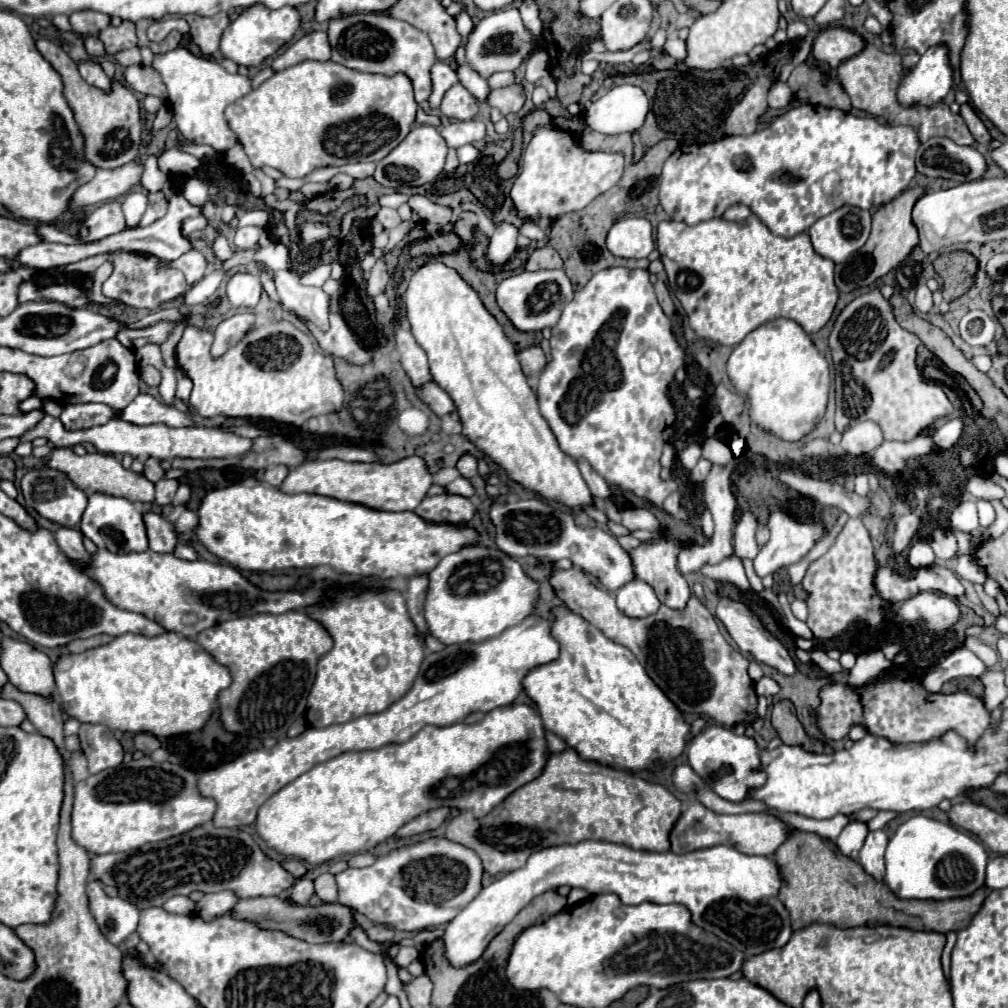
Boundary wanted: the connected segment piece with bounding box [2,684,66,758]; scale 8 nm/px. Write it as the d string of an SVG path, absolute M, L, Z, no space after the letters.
M10 684L4 686L2 698L18 702L24 708L28 720L36 726L36 730L42 736L52 738L52 742L58 748L58 752L62 754L62 758L66 758L62 710L60 710L60 704L54 698L42 698L42 696L36 696L36 694L24 694L24 692L18 692L18 688L14 688Z

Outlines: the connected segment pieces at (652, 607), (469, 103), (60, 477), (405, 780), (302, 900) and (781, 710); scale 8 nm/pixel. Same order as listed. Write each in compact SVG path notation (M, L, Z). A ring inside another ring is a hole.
M630 580L616 592L616 604L618 608L632 618L644 618L654 614L660 608L660 600L656 598L656 592L652 586L648 586L644 580Z
M458 82L446 92L440 104L440 112L454 120L472 120L476 118L480 108L478 108L478 100L472 98L472 94Z
M48 466L26 472L24 478L20 480L20 492L22 492L26 508L34 508L42 518L56 522L60 526L66 526L66 528L78 526L82 512L86 508L86 500L88 500L86 494L64 472L56 468L48 468Z
M510 704L510 706L502 706L496 708L492 712L488 712L484 716L484 720L476 722L476 724L452 724L452 726L424 726L416 736L412 736L408 742L402 744L386 744L382 748L376 750L360 750L360 752L344 752L328 762L322 762L318 766L314 766L312 770L308 770L306 774L302 774L300 778L296 778L294 782L290 782L288 786L284 786L280 792L276 792L274 796L270 796L258 810L258 818L256 818L256 832L260 834L260 838L274 850L278 850L282 856L292 856L292 858L300 858L306 860L310 864L322 864L340 856L350 856L350 854L358 854L358 852L368 852L372 848L376 848L378 844L382 844L384 840L392 838L400 826L408 824L412 818L418 818L420 814L426 814L428 810L446 806L446 808L456 808L458 812L468 810L474 818L484 818L488 812L492 812L500 802L504 802L504 798L508 798L508 794L516 792L520 786L532 782L532 778L538 778L544 770L544 762L548 762L548 744L546 744L546 728L544 722L538 714L538 710L530 704Z
M300 878L300 880L296 880L296 884L292 886L290 898L292 898L292 902L306 906L312 894L314 894L314 882L308 880L308 878Z
M788 700L776 702L772 708L772 726L776 728L780 740L788 746L802 746L804 750L812 748L812 742L808 738L808 734L804 732L802 724L798 722L796 714L794 714L794 706Z

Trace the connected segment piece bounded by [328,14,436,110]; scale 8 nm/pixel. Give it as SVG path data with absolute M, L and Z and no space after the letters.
M352 14L330 20L328 38L332 46L332 62L342 64L352 70L368 72L368 74L406 74L412 80L416 102L422 110L428 110L428 96L430 96L430 68L436 62L434 48L430 38L410 26L404 20L392 18L390 14Z

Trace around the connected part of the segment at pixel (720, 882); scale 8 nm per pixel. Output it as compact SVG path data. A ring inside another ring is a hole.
M586 840L574 846L554 846L544 848L532 854L524 868L508 872L500 880L494 880L490 886L482 888L480 894L446 926L442 940L446 946L446 958L454 966L466 966L480 958L488 942L536 896L546 890L556 890L558 886L570 888L584 888L588 894L604 894L612 892L618 894L624 904L640 904L640 902L656 902L656 904L682 904L690 910L692 922L702 930L716 934L718 938L726 940L728 944L736 946L746 956L762 954L772 948L782 948L790 936L790 914L778 898L782 878L776 860L770 856L748 856L740 854L740 850L732 846L712 846L702 848L686 854L672 854L672 852L638 852L622 844L600 842L600 840Z

